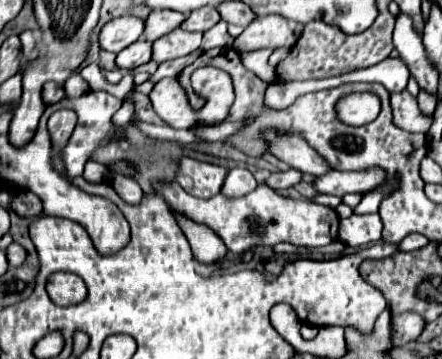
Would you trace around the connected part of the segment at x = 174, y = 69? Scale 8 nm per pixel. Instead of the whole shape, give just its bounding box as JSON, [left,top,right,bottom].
[151,48,203,82]

